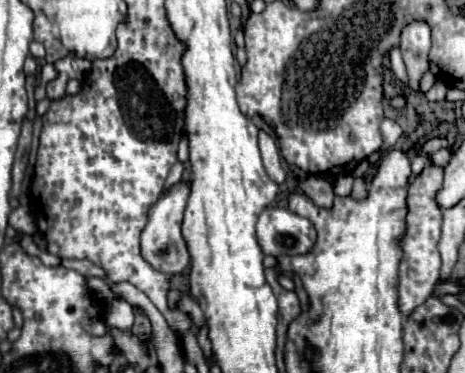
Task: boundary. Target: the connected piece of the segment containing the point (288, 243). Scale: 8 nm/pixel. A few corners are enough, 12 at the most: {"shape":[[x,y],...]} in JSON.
{"shape":[[266,208],[256,224],[264,254],[306,254],[310,220]]}

